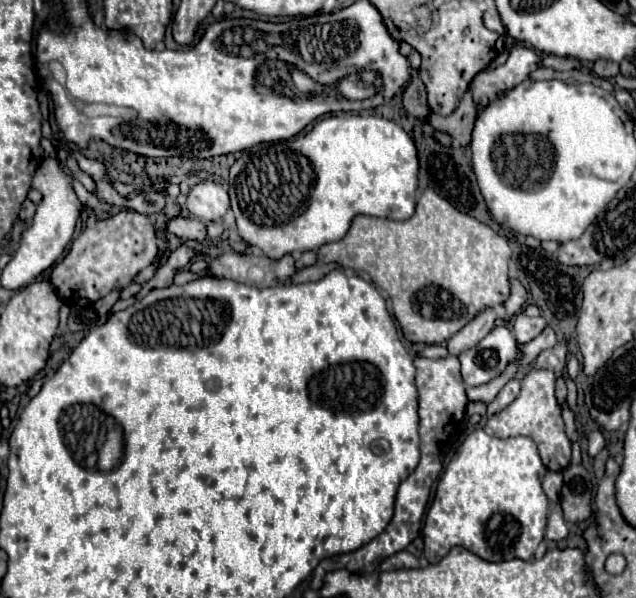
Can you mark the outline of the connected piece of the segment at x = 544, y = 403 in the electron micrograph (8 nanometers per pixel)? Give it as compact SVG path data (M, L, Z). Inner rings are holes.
M531 370L523 382L519 396L501 412L489 418L487 426L491 426L491 432L497 438L511 438L511 436L527 436L531 438L539 454L543 458L543 464L549 470L561 472L569 460L571 460L571 440L565 434L565 424L561 418L561 408L555 400L555 374L553 370Z

